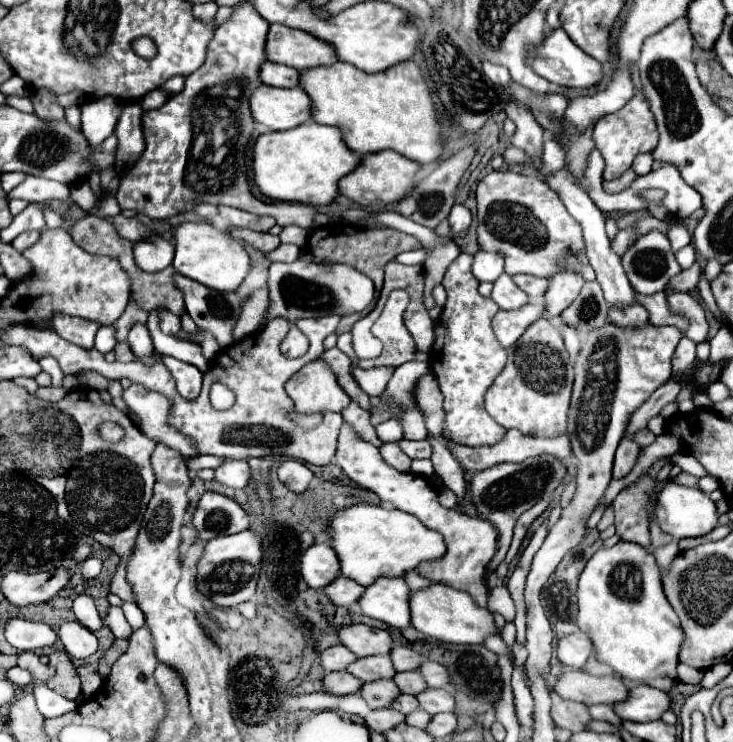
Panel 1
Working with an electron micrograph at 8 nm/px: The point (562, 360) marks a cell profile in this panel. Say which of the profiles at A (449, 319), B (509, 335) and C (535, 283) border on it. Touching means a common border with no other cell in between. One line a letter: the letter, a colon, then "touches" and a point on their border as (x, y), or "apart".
A: touches (486, 392)
B: touches (523, 331)
C: apart

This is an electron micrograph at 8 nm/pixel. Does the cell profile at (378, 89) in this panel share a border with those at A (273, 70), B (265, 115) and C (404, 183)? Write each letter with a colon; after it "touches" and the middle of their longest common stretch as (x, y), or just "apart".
A: touches (298, 78)
B: touches (309, 100)
C: touches (395, 152)

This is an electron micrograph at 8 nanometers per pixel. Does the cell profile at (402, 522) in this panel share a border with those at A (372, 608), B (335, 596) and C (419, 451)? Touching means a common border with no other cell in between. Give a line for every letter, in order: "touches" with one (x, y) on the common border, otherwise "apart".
A: touches (385, 576)
B: touches (352, 579)
C: apart

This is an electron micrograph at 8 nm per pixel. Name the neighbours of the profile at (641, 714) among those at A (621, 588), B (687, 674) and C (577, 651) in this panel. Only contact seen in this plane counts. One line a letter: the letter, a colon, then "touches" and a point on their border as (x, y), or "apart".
A: touches (657, 688)
B: apart
C: apart

